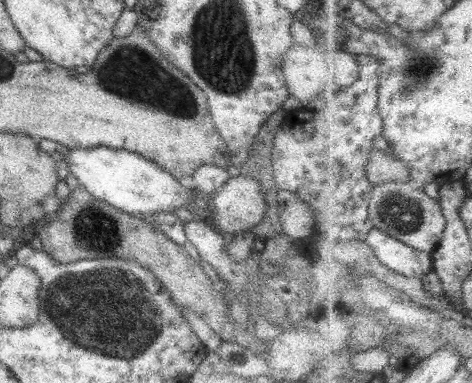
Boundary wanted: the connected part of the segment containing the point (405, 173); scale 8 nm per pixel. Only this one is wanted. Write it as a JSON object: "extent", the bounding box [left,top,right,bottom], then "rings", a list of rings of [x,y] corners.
{"extent":[368,150,411,186],"rings":[[[373,150],[369,160],[368,177],[374,186],[389,182],[407,183],[411,180],[411,169],[394,154]]]}

